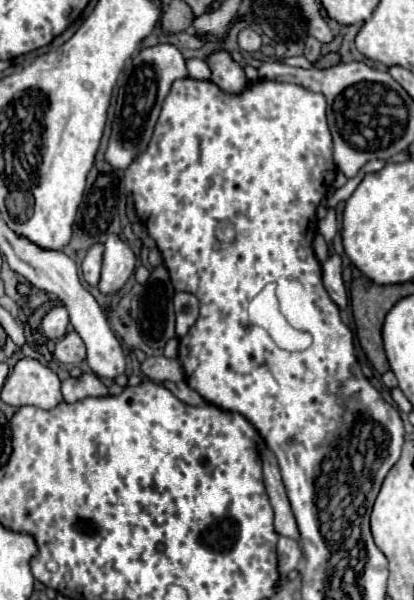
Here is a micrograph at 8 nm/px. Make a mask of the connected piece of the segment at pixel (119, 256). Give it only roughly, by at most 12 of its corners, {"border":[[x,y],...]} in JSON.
{"border":[[117,235],[103,243],[99,291],[115,295],[135,271],[131,247]]}

